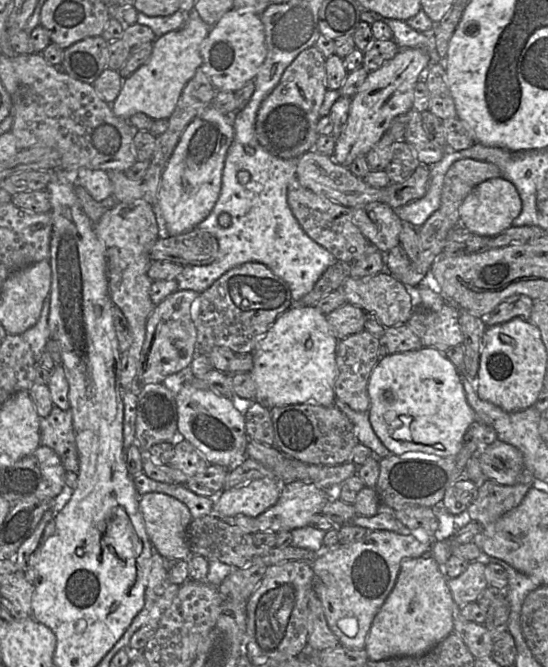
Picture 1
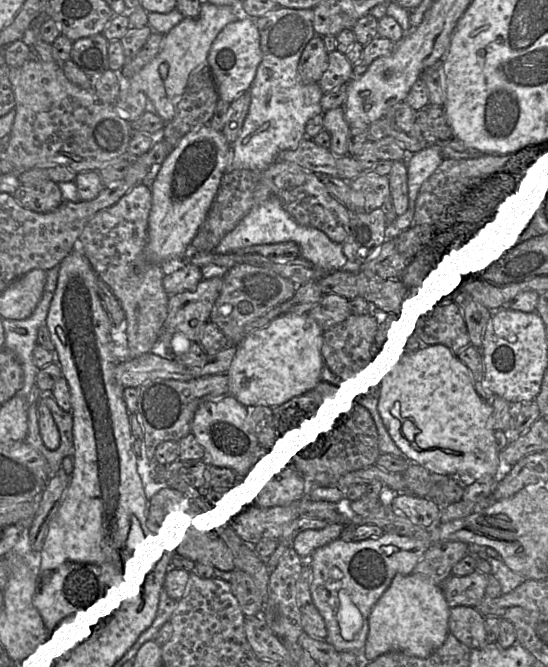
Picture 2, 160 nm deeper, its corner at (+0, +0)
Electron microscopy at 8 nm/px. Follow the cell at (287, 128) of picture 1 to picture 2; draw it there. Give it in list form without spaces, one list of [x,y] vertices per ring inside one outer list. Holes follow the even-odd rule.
[[[315,35],[306,45],[298,64],[299,82],[318,83],[328,67],[328,52],[323,37]]]

